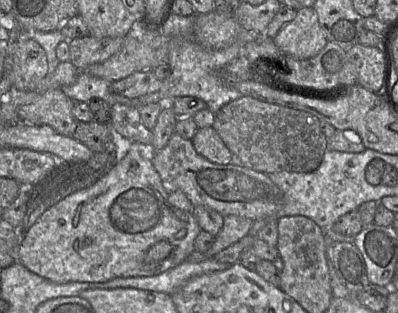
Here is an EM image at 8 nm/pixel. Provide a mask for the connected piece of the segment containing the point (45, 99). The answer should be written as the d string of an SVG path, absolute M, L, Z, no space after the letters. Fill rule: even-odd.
M61 89L48 90L37 100L17 108L20 121L35 125L48 126L56 133L72 137L78 124L72 115L75 102L67 97Z

